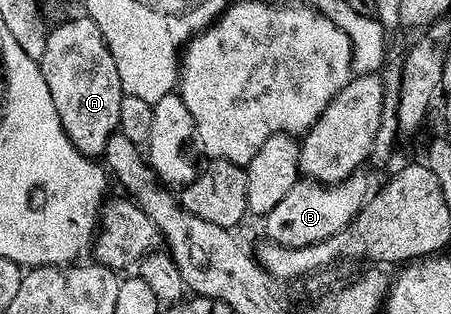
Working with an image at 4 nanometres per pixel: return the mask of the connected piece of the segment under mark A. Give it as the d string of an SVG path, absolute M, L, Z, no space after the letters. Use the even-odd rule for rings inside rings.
M81 16L57 29L54 27L48 33L45 54L39 61L39 65L67 137L83 156L88 156L92 160L102 157L109 138L118 131L121 102L124 101L126 92L121 86L117 64L104 40L104 35L101 34L100 27L88 16Z

